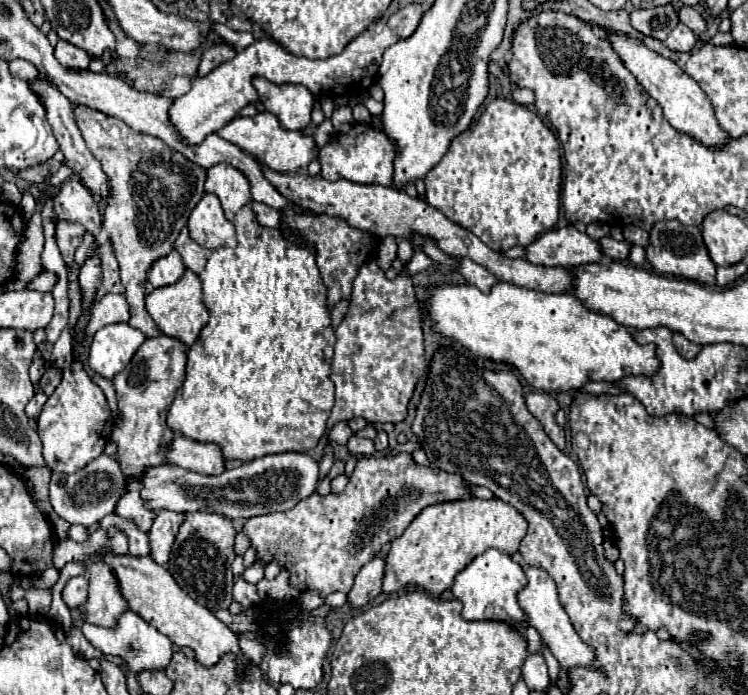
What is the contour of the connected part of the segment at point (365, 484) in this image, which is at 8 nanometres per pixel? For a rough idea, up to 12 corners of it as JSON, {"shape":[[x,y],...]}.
{"shape":[[410,453],[244,533],[294,587],[348,593],[432,503],[470,497]]}

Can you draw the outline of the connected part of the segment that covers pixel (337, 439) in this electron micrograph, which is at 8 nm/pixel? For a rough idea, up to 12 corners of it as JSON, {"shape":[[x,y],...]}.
{"shape":[[345,421],[337,423],[328,433],[328,440],[345,445],[353,431]]}

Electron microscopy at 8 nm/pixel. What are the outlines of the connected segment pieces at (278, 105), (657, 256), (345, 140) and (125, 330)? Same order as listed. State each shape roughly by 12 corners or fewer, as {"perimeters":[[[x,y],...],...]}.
{"perimeters":[[[256,77],[266,111],[284,129],[310,127],[316,99],[304,85]],[[656,221],[646,259],[654,273],[714,285],[698,227]],[[364,123],[334,135],[318,161],[328,181],[394,185],[394,147]],[[128,323],[106,325],[92,339],[88,363],[112,379],[146,335]]]}

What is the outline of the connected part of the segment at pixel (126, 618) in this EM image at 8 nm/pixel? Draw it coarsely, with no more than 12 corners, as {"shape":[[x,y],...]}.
{"shape":[[126,609],[82,633],[134,675],[164,671],[174,641]]}

